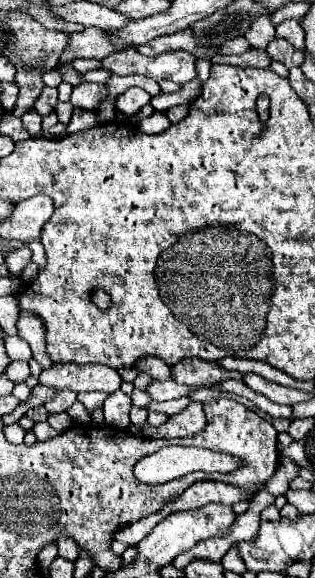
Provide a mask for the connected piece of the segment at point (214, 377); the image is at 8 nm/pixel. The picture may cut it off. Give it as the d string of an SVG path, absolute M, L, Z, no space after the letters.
M184 358L182 362L178 362L170 370L172 370L172 378L178 384L184 384L190 388L214 386L214 384L220 384L222 380L228 380L228 378L242 380L242 374L228 372L218 362L206 362L200 358Z

